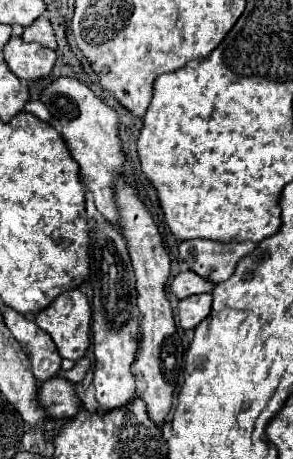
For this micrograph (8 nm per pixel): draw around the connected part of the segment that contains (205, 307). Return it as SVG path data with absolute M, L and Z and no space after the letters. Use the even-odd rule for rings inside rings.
M202 293L202 295L190 295L178 303L178 321L184 329L192 329L202 321L212 307L212 295Z

